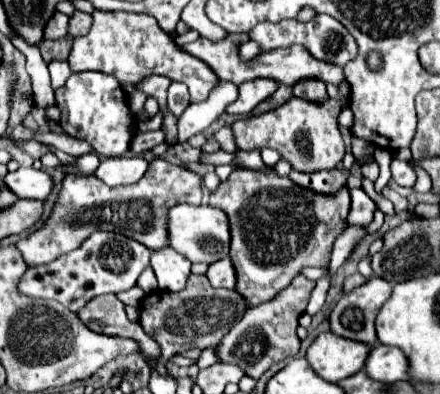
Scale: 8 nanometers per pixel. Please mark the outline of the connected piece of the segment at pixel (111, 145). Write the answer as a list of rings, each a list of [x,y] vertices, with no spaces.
[[[75,72],[65,86],[55,90],[57,106],[63,108],[59,124],[73,138],[87,140],[101,156],[121,156],[133,138],[135,116],[127,106],[127,94],[121,84],[103,72]]]

